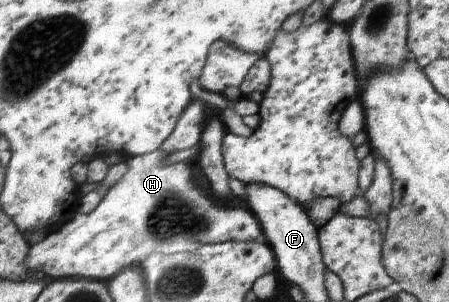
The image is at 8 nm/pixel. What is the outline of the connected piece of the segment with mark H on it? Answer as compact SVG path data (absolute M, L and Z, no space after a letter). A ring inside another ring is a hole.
M156 150L151 154L146 154L145 156L136 156L126 159L128 166L125 176L121 178L119 182L116 182L108 191L102 194L101 202L91 211L89 214L81 214L79 212L73 214L61 228L56 232L51 232L45 235L44 239L29 247L29 254L27 254L27 264L28 272L43 272L43 275L47 274L51 280L57 278L81 278L87 280L104 281L108 282L112 279L118 272L129 270L133 264L145 260L149 254L159 252L165 255L172 255L175 253L184 252L195 252L198 245L213 244L213 243L223 243L225 241L235 241L235 242L265 242L268 243L265 234L263 234L261 225L259 221L254 217L249 211L240 207L229 207L224 204L218 204L213 196L207 197L204 195L203 191L199 186L195 186L191 179L191 168L187 165L187 162L176 162L173 164L165 164L165 158L168 154L161 152L161 150Z

